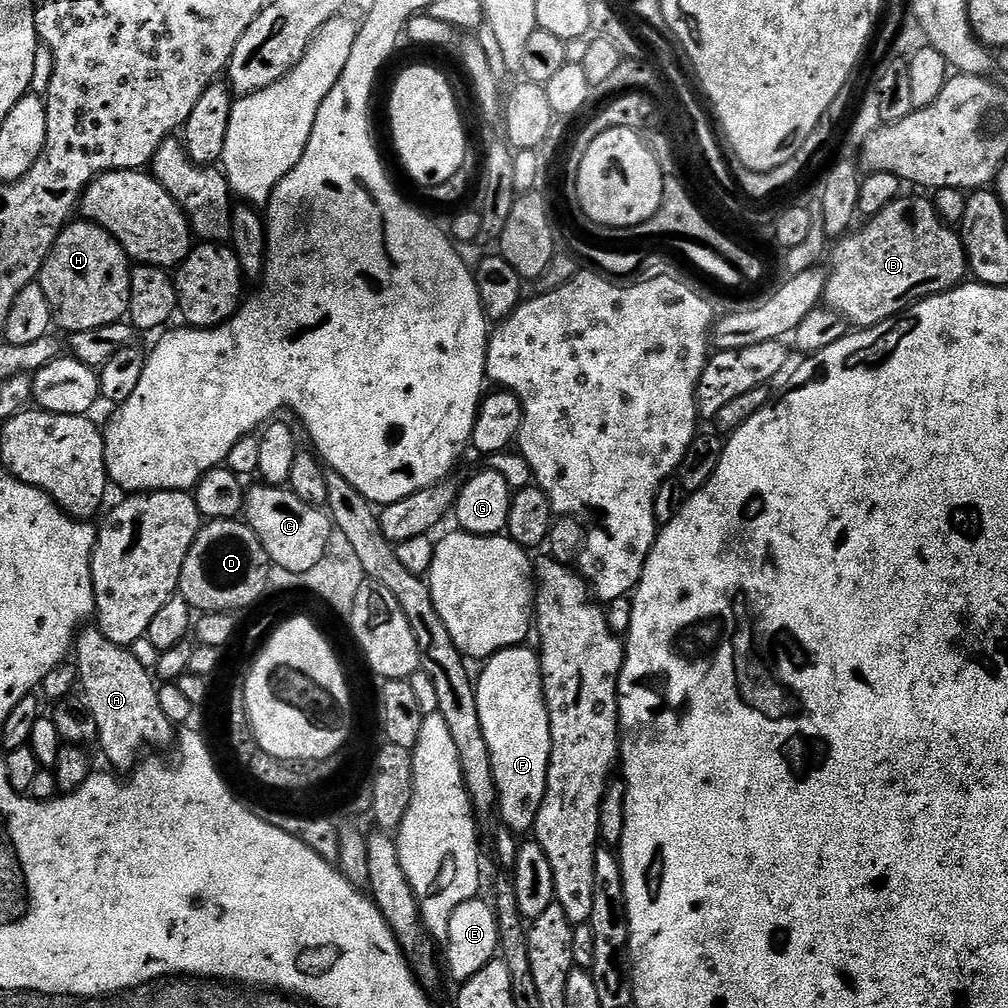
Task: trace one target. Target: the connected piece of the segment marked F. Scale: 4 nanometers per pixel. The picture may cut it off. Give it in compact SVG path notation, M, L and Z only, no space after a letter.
M528 646L518 648L507 648L501 652L496 652L488 657L484 668L478 672L478 679L475 681L476 701L478 702L478 718L482 722L482 734L486 734L486 746L490 746L490 762L494 770L494 782L496 783L496 795L498 797L498 816L501 816L503 827L512 831L513 834L520 832L531 833L536 827L538 810L542 806L542 798L546 794L546 782L548 781L548 763L552 753L552 731L550 730L550 718L548 717L548 704L544 700L544 680L540 676L540 657L535 651L532 652Z

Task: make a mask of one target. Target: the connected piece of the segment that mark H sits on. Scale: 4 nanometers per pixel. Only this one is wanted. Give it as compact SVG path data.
M87 222L76 223L69 223L57 236L38 277L38 283L46 294L46 302L50 302L55 327L65 328L65 333L68 334L121 323L128 315L130 278L133 270L122 245L105 228Z

